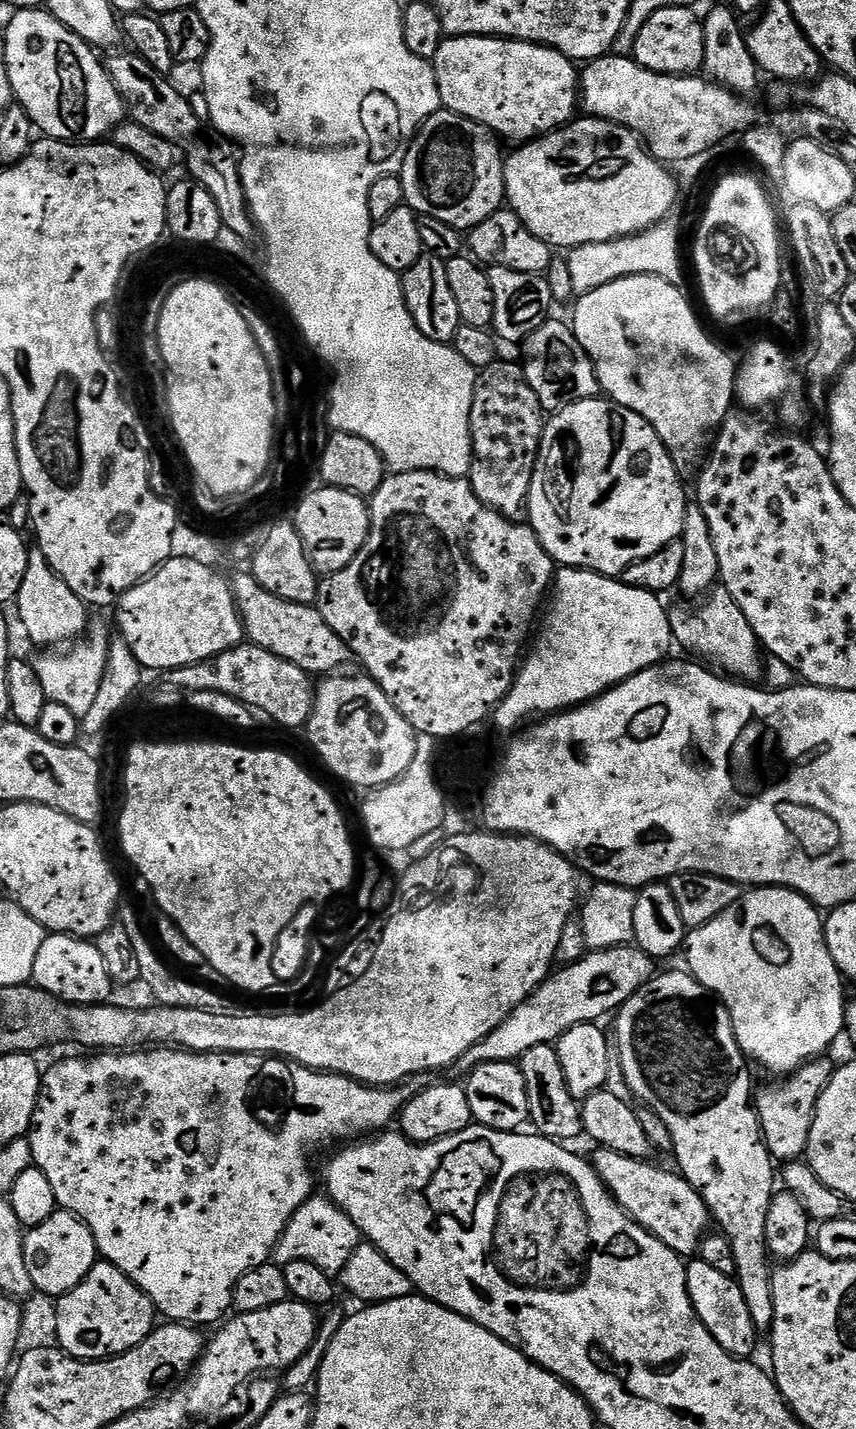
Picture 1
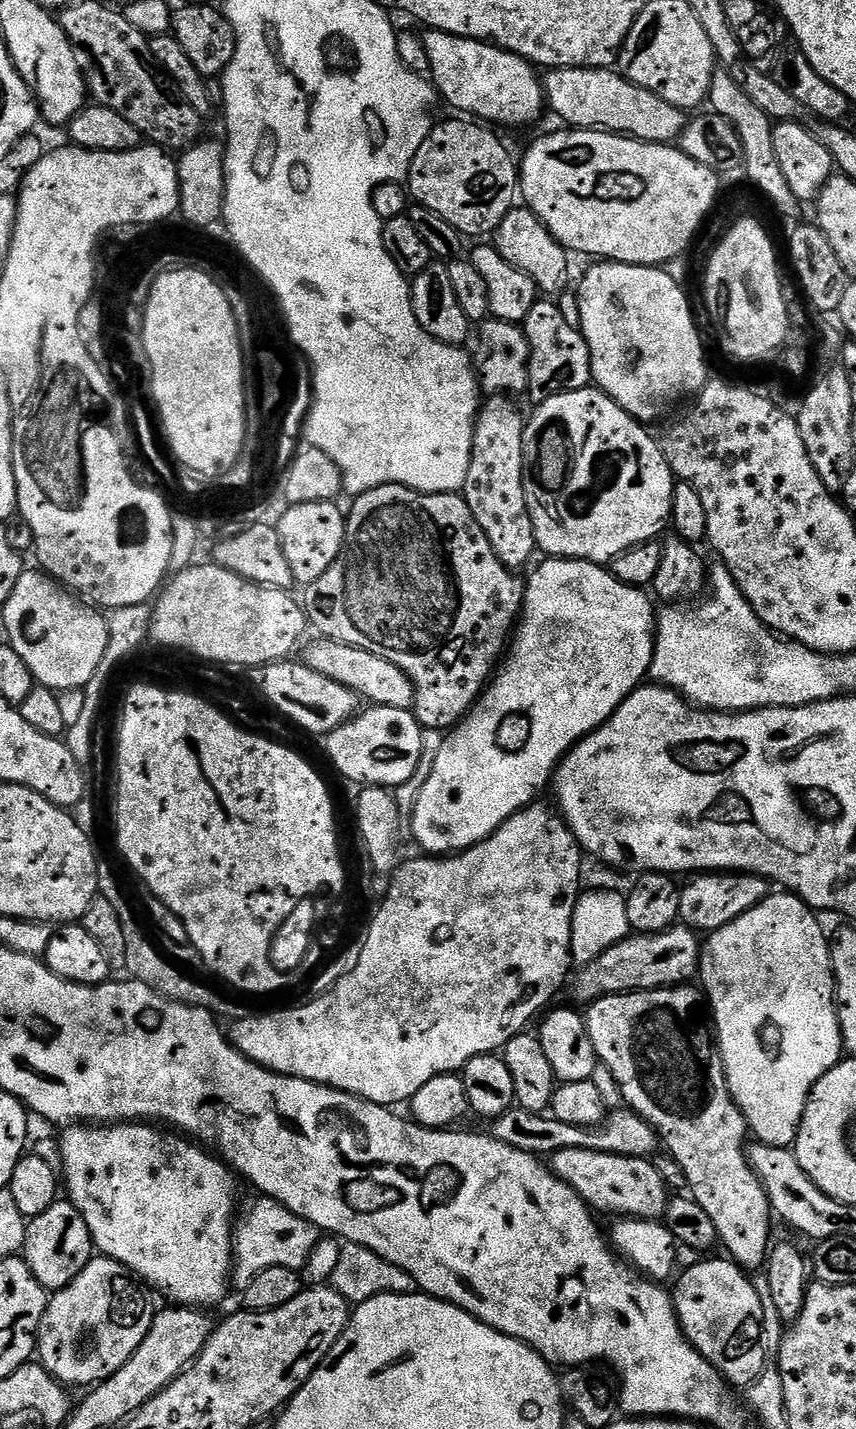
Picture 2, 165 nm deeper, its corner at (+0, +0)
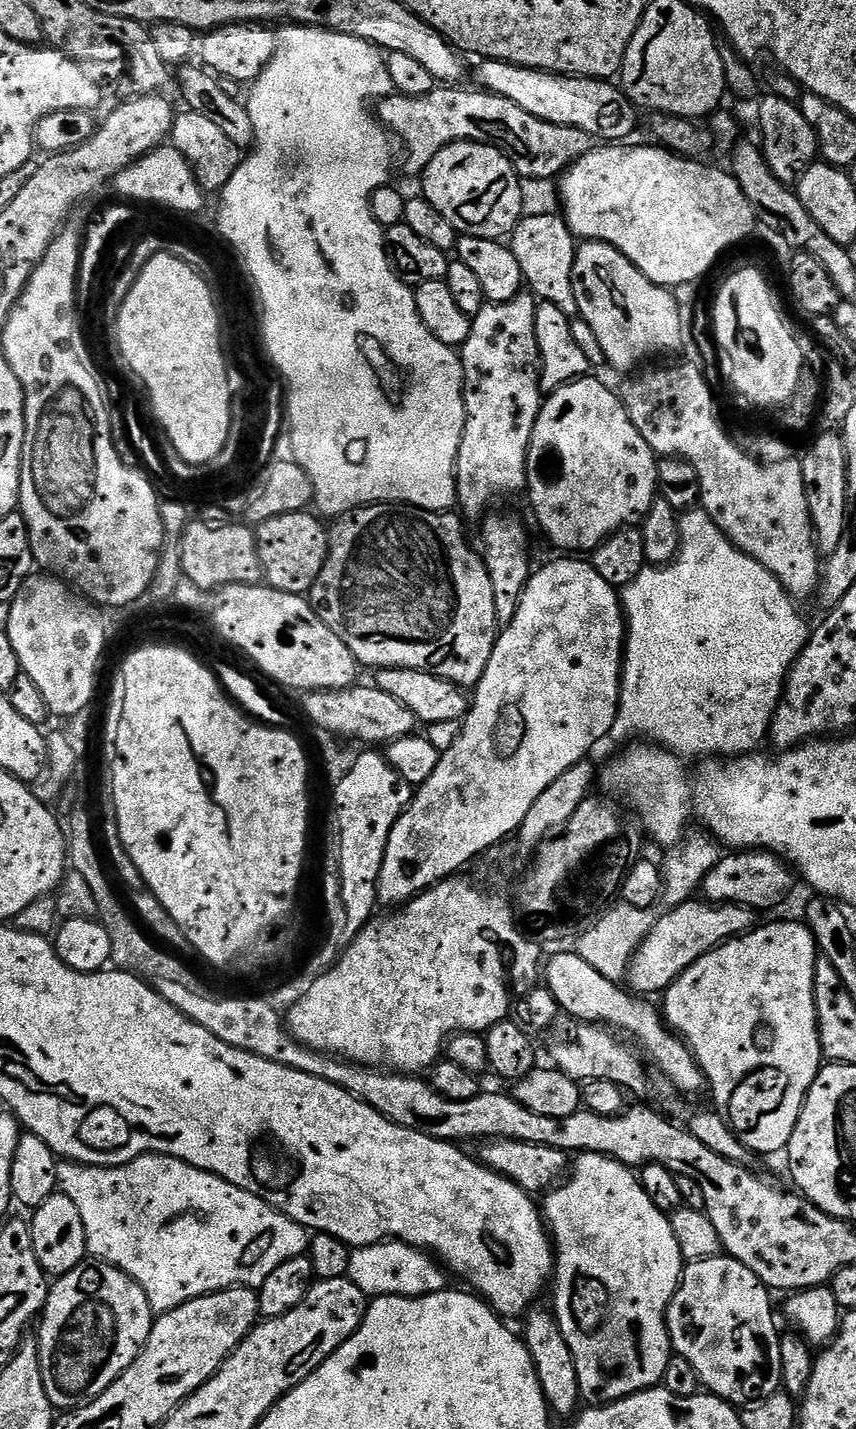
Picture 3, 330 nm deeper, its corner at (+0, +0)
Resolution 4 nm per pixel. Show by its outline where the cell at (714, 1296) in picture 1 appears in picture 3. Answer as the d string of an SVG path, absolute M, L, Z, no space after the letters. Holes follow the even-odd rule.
M719 1254L691 1261L685 1267L680 1288L668 1307L668 1333L677 1357L696 1371L711 1395L733 1406L752 1406L770 1398L782 1388L781 1333L776 1332L776 1316L772 1313L769 1289L742 1262L733 1256Z

